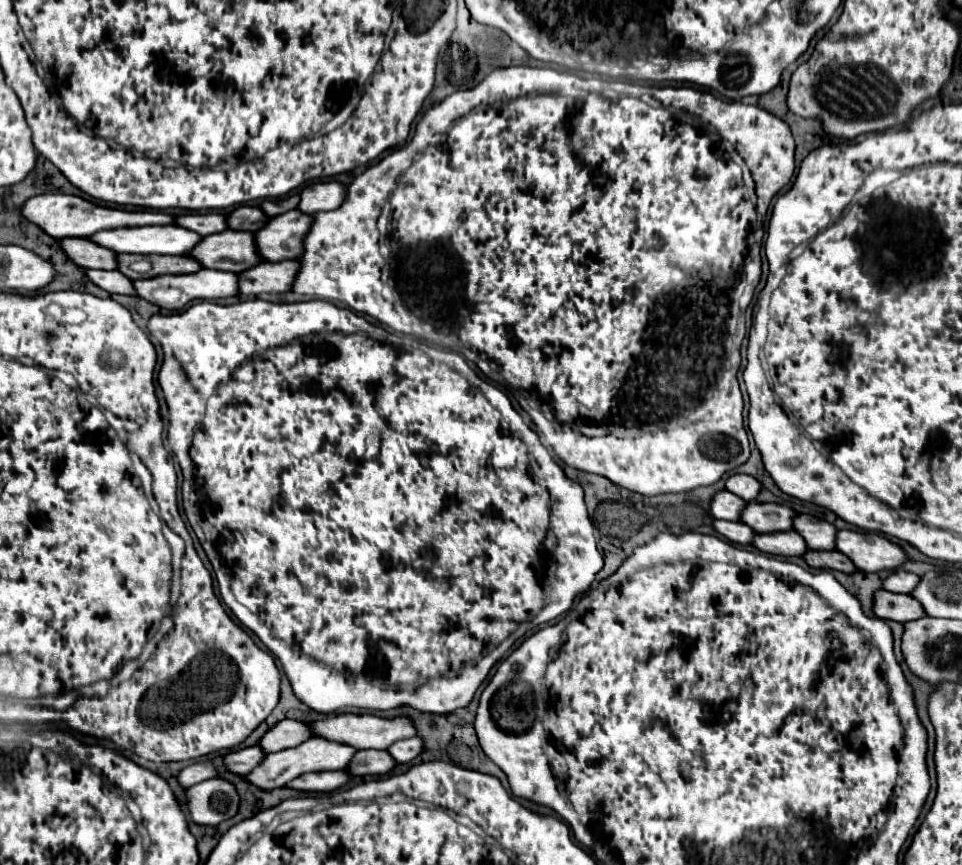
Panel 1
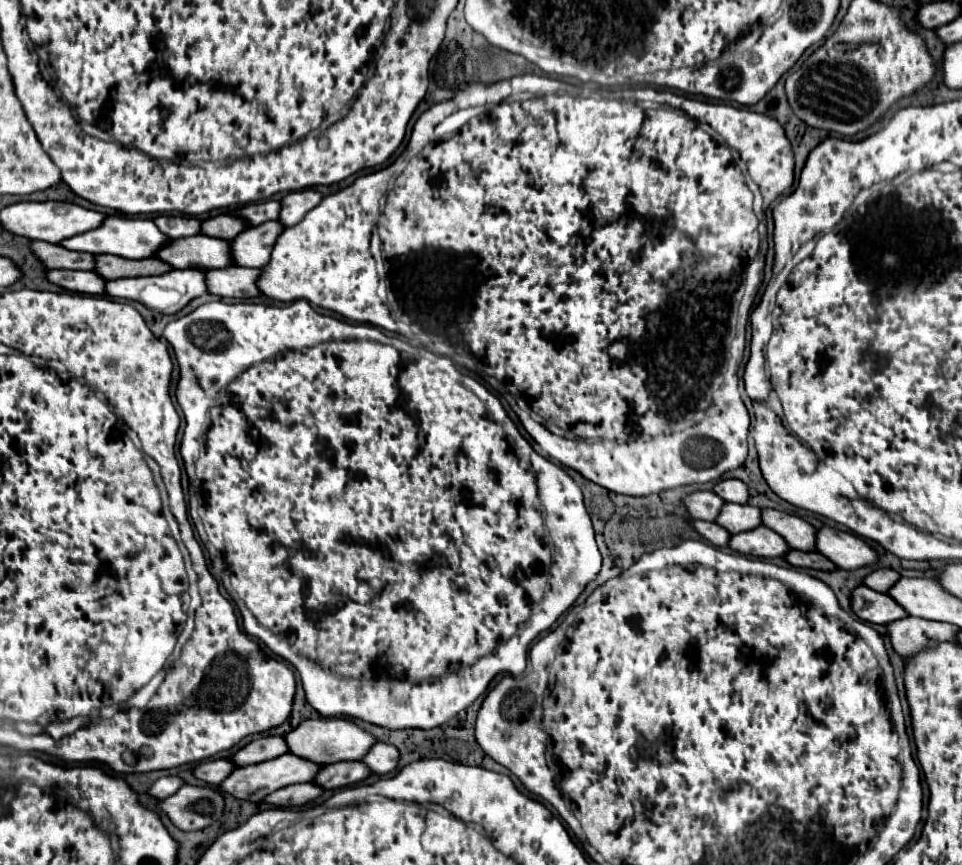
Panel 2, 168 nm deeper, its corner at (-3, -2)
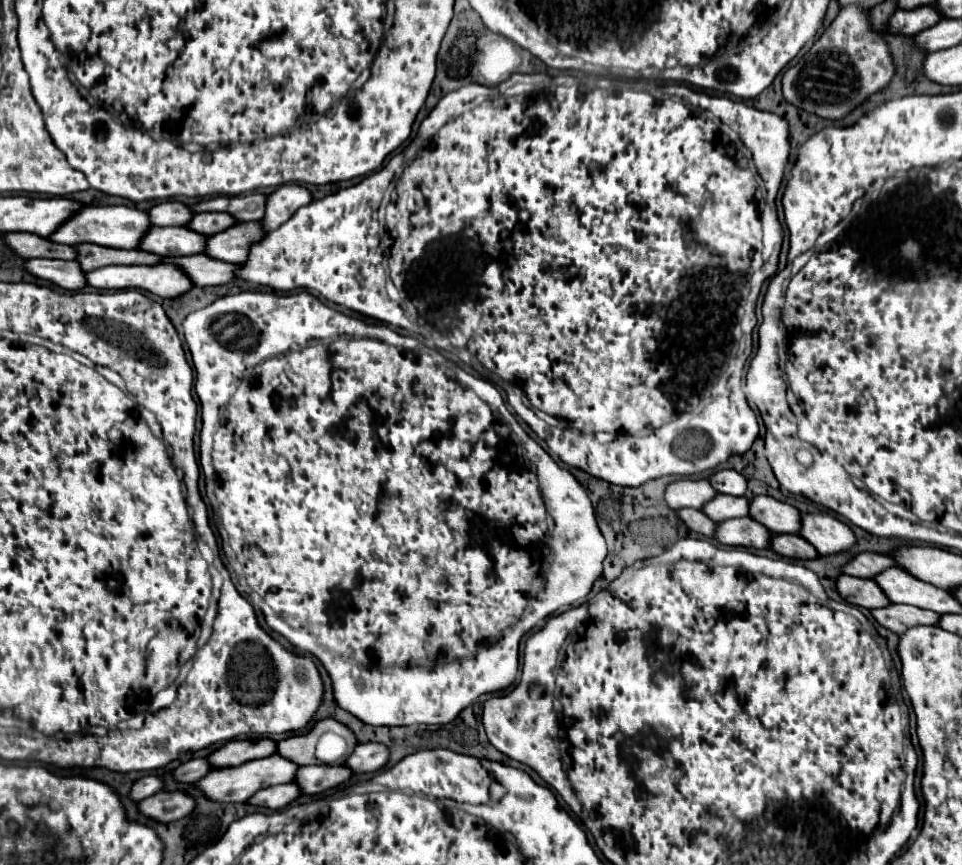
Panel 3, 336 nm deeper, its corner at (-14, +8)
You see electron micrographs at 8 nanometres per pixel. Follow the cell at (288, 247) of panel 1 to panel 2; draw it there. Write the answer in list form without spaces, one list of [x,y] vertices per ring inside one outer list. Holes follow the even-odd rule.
[[[266,221],[240,233],[240,237],[232,241],[234,265],[258,269],[266,267],[270,263],[270,253],[276,245],[276,239],[282,231],[284,225],[280,221]]]

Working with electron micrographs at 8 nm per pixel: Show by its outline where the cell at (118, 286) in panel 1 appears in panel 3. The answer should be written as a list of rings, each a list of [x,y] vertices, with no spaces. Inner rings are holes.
[[[27,259],[23,263],[25,271],[37,279],[49,281],[61,289],[77,291],[87,285],[85,275],[79,273],[79,263],[57,261],[57,259]]]

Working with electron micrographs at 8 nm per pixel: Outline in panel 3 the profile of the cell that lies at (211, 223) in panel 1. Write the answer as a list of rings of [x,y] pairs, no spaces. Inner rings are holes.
[[[163,201],[157,203],[155,207],[151,207],[147,211],[149,215],[149,223],[159,225],[159,227],[167,227],[167,225],[185,225],[193,213],[189,211],[187,205],[179,203],[179,201]]]

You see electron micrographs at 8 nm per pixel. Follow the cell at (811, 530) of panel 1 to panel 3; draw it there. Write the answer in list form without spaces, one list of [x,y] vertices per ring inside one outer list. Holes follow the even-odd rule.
[[[759,495],[749,501],[749,517],[769,533],[799,533],[799,511],[769,495]]]

